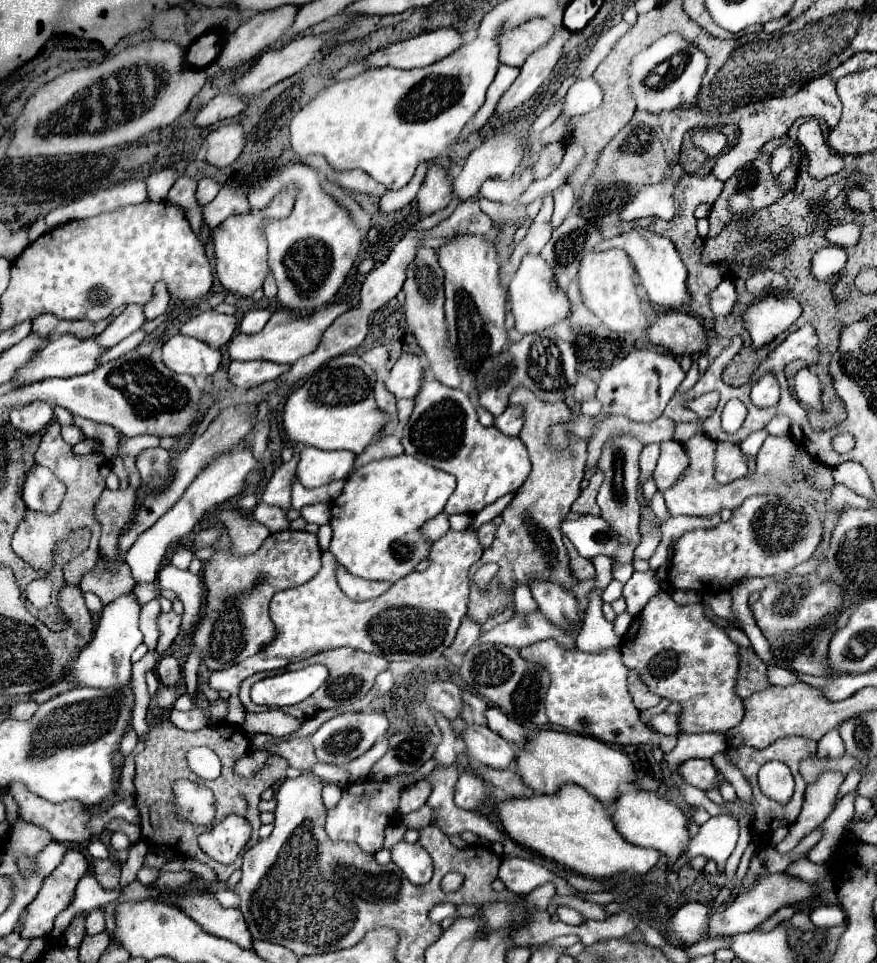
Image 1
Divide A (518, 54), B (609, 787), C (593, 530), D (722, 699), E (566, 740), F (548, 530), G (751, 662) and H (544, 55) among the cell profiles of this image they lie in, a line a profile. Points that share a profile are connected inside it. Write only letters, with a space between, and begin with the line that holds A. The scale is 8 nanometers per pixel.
A
B E
C
D
F
G
H

